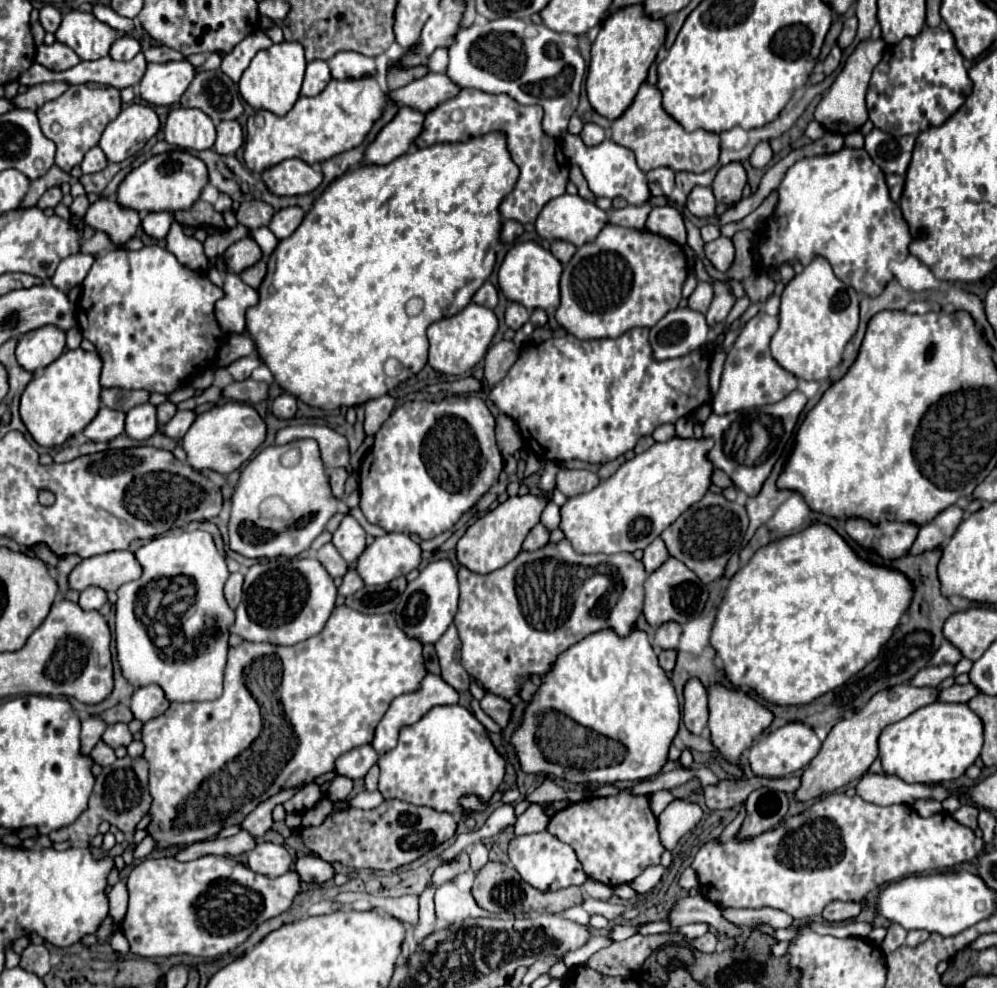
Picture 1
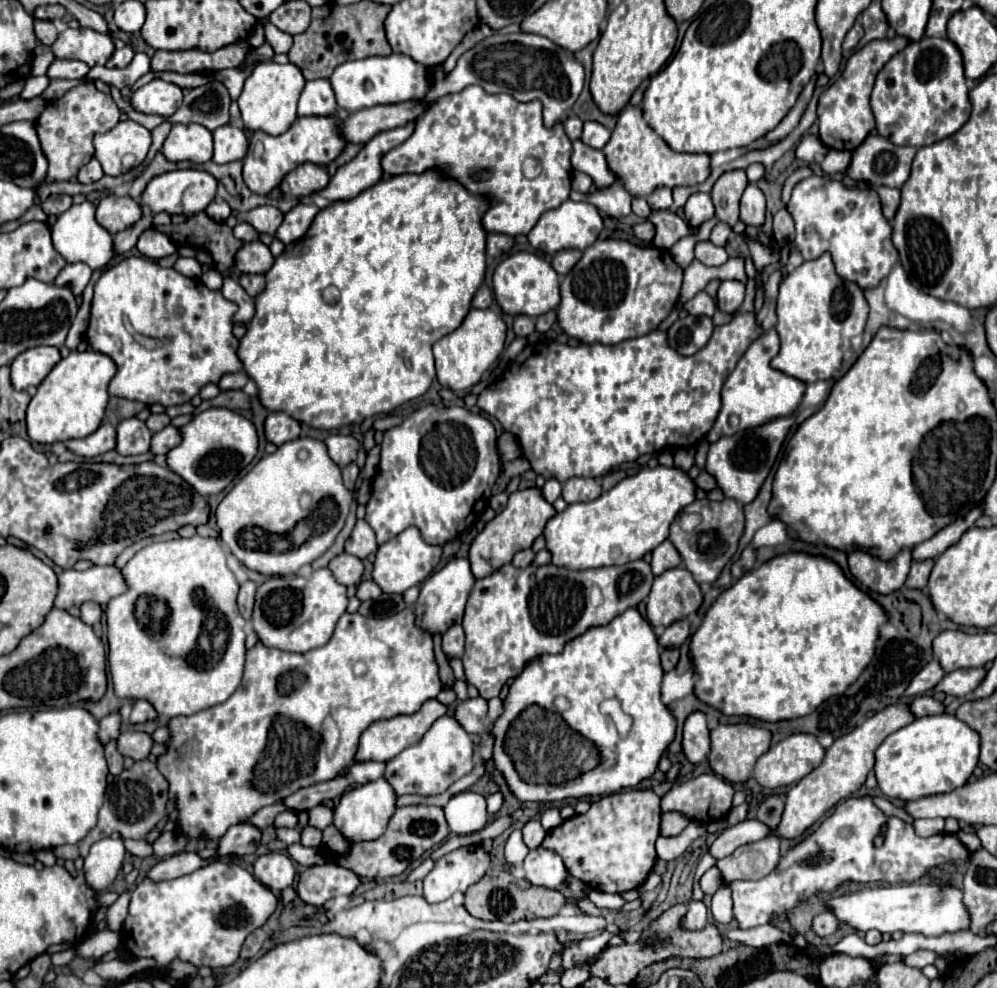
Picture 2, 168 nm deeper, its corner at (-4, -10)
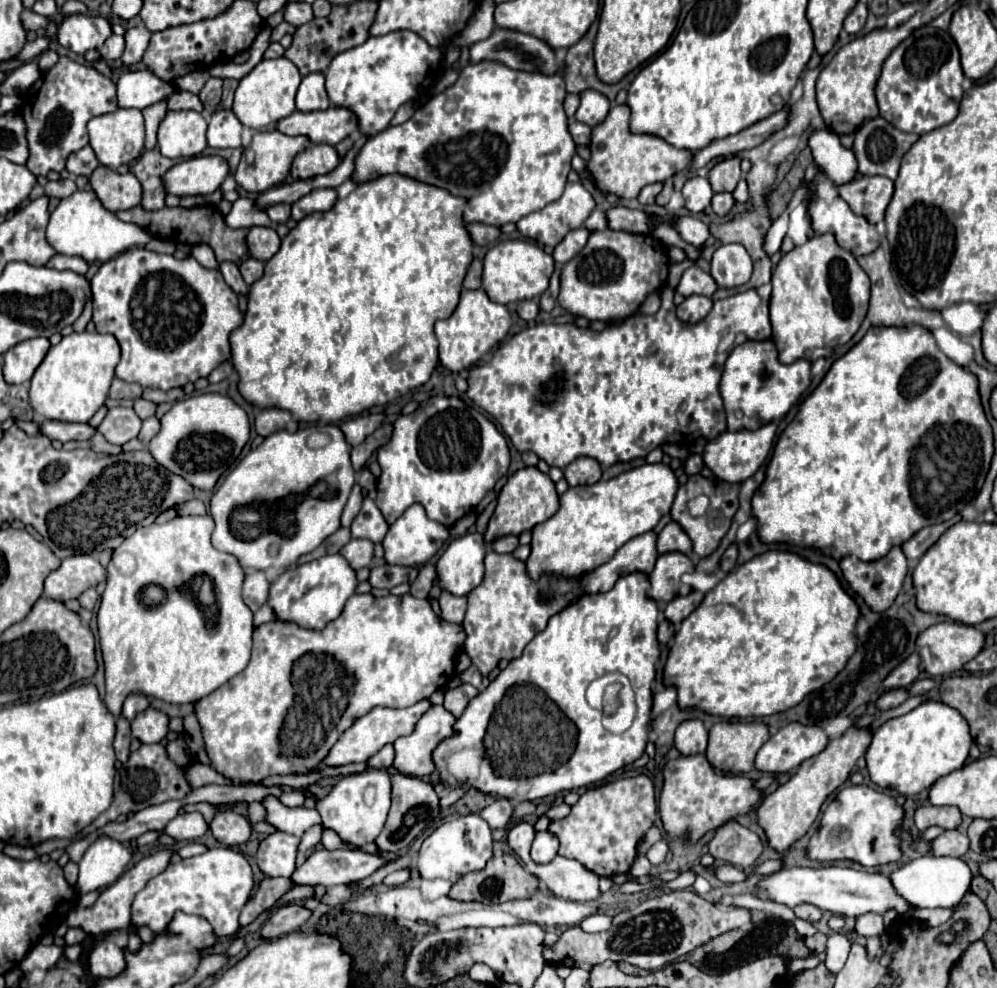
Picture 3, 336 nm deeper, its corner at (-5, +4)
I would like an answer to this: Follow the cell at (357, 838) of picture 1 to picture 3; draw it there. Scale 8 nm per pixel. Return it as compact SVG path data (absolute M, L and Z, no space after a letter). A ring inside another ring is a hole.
M391 773L391 809L381 835L377 837L379 851L399 851L405 849L431 821L439 815L439 797L435 789L421 777L409 777L403 773Z

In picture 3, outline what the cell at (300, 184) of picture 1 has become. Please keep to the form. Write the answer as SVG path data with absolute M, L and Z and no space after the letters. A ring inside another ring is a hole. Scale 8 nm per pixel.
M311 143L303 149L291 167L291 177L297 179L311 179L315 175L325 175L339 165L339 153L335 147L325 143Z

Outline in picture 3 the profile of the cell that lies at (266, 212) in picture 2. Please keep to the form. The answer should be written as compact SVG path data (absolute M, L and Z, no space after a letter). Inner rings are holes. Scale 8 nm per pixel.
M273 205L271 209L267 209L267 215L275 223L285 223L291 217L291 205Z

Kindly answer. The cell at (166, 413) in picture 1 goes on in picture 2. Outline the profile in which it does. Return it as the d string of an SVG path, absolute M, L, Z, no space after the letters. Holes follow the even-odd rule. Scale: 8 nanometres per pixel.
M158 413L158 415L150 415L146 423L148 423L150 431L156 433L156 431L162 431L166 425L170 425L170 417L166 413Z

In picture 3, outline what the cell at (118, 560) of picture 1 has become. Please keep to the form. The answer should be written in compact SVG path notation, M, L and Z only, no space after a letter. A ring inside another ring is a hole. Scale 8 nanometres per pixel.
M73 555L63 559L61 567L47 575L43 597L65 603L105 579L107 569L93 555Z

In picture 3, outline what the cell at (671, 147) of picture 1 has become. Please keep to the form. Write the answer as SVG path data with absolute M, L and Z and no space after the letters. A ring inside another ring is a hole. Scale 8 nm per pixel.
M627 105L611 107L603 123L593 127L589 151L591 151L591 159L587 161L587 169L593 175L595 187L605 195L611 193L623 199L635 199L645 185L665 181L675 173L685 171L693 157L691 151L677 149L659 137L631 133Z

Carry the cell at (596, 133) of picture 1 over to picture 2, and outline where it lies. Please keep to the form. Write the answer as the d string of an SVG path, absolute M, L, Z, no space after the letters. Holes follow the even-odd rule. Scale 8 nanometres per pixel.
M584 123L584 133L582 133L582 143L602 149L610 141L610 131L602 127L600 123Z

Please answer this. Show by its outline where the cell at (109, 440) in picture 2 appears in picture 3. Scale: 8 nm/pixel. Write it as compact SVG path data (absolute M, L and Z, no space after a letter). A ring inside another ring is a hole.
M37 421L37 427L41 431L41 435L49 437L51 441L57 439L61 443L71 441L71 439L89 439L95 429L85 425L85 423L63 423L63 421Z

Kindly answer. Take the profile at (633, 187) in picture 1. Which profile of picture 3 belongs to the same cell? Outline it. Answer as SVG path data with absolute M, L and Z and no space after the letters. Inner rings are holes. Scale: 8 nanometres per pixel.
M571 121L569 123L569 133L571 133L575 143L589 145L589 137L591 137L591 127L589 125L585 125L581 121Z

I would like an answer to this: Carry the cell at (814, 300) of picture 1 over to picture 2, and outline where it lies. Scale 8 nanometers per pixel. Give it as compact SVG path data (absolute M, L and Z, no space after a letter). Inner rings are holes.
M822 255L820 259L804 261L800 267L796 267L792 273L784 277L784 281L780 283L780 295L776 299L776 313L778 313L776 331L780 335L780 353L772 359L770 365L804 383L814 383L832 379L834 371L842 363L844 351L850 347L852 337L864 331L868 317L868 303L864 299L862 289L856 283L844 281L836 275L830 255Z

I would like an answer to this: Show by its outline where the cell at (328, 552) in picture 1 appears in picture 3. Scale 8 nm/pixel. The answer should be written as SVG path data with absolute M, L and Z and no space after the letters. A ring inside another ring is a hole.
M351 539L343 549L341 555L349 561L349 565L357 571L367 567L373 559L373 543L369 539Z

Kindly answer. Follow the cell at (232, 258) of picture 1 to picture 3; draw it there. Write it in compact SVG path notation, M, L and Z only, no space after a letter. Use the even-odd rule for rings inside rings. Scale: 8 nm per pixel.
M251 227L247 235L247 247L251 257L259 261L267 261L279 251L281 239L271 227Z

